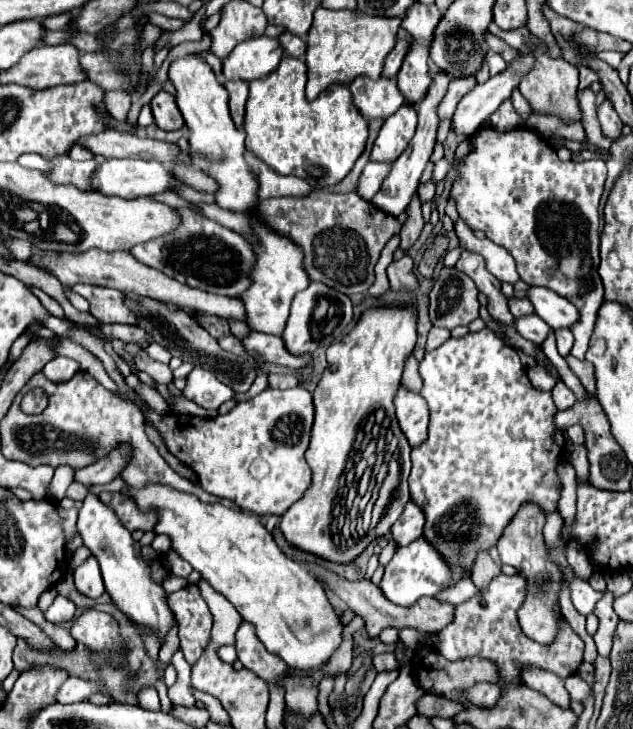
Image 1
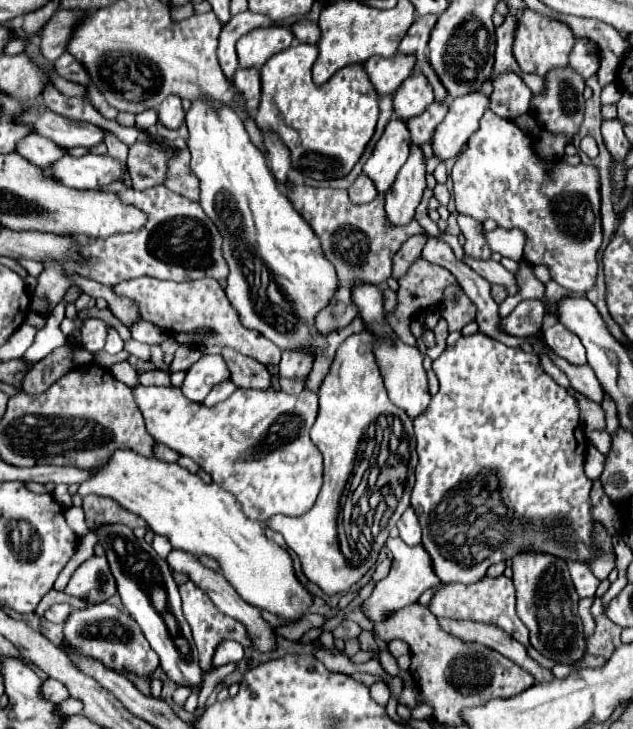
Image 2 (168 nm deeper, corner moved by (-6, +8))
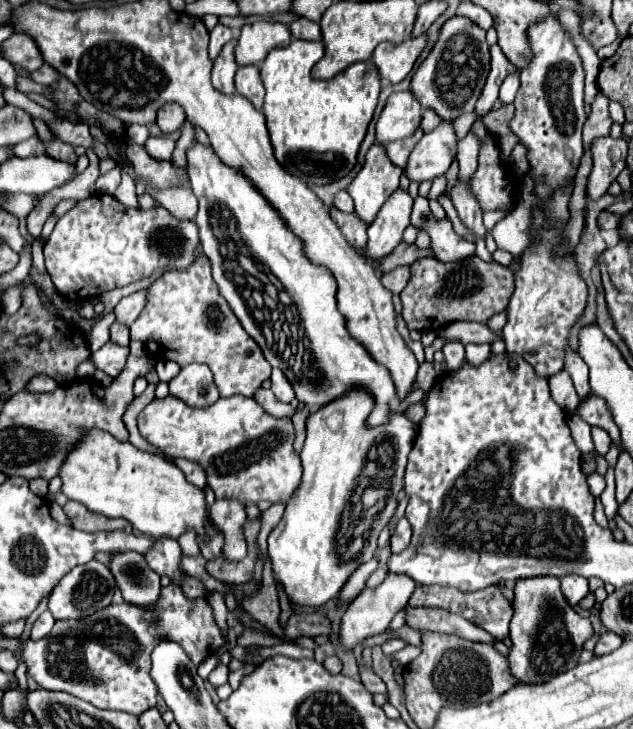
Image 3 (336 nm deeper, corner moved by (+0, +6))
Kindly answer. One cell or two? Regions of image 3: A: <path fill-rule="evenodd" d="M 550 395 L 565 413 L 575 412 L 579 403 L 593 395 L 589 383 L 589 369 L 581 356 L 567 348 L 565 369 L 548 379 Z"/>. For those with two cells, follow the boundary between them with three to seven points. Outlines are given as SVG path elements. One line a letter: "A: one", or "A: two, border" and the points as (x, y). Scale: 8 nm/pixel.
A: two, border (565, 368), (573, 385), (579, 402)

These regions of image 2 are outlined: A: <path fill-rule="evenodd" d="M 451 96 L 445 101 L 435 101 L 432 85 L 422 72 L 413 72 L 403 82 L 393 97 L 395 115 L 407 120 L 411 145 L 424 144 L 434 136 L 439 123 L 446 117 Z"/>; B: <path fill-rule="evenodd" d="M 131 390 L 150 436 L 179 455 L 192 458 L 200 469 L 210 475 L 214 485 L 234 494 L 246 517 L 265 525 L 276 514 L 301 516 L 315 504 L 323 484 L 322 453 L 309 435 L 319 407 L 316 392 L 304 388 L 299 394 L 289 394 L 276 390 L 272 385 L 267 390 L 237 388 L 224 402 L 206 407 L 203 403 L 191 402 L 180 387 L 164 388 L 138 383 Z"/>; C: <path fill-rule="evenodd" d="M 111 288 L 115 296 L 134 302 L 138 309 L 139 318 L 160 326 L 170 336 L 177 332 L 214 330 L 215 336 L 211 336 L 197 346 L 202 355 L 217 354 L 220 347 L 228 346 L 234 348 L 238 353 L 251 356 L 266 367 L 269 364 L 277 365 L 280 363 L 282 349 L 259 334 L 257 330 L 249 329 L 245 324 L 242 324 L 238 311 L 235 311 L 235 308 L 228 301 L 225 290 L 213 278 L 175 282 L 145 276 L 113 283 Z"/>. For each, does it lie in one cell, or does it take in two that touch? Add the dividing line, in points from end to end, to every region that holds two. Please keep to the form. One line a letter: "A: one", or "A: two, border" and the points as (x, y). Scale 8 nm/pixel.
A: two, border (435, 101), (432, 101), (419, 114), (415, 114), (407, 120)
B: one
C: one

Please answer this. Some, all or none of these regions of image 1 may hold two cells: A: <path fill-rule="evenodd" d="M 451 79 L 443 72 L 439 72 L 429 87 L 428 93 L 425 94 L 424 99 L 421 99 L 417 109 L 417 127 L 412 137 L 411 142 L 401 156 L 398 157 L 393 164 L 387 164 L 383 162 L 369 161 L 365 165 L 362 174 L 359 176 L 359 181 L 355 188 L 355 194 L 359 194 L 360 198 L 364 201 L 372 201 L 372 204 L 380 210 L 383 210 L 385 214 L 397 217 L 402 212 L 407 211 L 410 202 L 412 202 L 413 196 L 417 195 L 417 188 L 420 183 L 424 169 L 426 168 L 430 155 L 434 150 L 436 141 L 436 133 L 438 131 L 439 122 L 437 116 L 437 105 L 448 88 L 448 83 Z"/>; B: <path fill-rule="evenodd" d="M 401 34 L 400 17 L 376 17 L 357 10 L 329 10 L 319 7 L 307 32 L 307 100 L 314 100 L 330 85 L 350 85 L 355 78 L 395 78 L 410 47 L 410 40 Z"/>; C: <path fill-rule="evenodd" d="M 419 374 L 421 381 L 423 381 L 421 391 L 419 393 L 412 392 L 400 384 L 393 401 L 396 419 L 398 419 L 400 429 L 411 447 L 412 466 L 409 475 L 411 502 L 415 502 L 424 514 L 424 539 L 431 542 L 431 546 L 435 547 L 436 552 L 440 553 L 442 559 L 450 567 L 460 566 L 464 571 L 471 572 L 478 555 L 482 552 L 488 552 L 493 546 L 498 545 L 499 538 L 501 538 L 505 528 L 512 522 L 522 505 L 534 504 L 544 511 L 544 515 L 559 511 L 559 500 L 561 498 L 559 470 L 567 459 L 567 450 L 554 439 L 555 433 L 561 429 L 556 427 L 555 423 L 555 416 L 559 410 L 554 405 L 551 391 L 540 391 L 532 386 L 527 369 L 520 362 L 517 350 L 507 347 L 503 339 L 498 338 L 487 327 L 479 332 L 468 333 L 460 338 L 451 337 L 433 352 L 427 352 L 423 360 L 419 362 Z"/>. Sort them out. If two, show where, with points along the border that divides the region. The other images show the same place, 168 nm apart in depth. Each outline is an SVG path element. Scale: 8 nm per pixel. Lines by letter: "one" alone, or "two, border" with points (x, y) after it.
A: two, border (392, 164), (381, 182), (371, 200)
B: two, border (400, 35), (396, 38), (393, 47), (385, 55), (381, 75)
C: two, border (420, 393), (428, 407), (427, 436), (423, 441), (411, 447)

